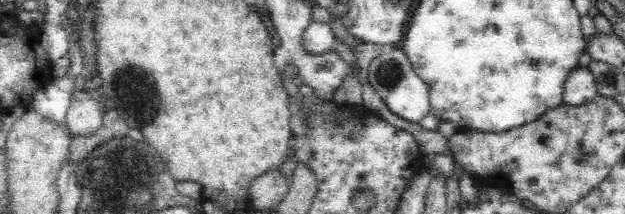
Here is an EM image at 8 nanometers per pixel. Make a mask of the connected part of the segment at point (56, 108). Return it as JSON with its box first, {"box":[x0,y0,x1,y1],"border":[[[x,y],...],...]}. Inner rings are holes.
{"box":[32,39,83,136],"border":[[[71,39],[70,47],[71,49],[67,53],[71,61],[69,70],[65,75],[53,79],[44,89],[40,89],[32,95],[32,109],[44,118],[52,120],[60,126],[66,126],[70,136],[73,136],[67,125],[66,114],[70,103],[70,93],[76,87],[76,77],[82,73],[83,64],[80,49],[72,43]]]}

